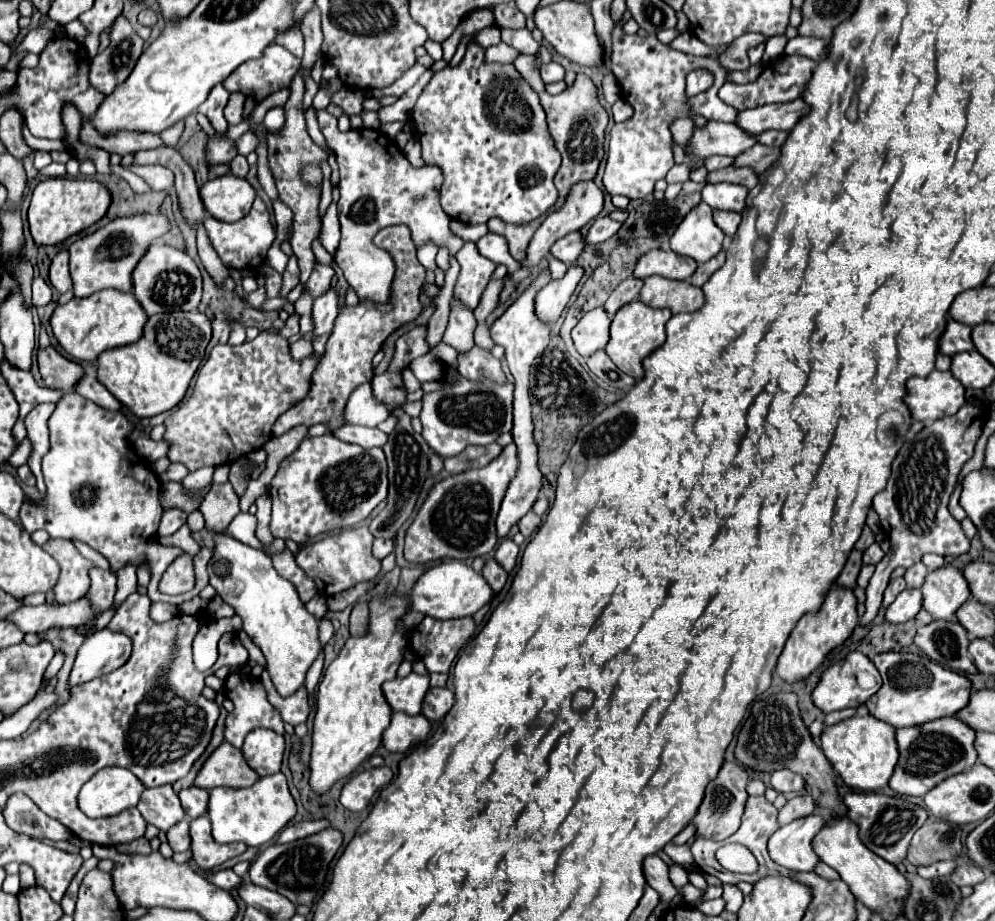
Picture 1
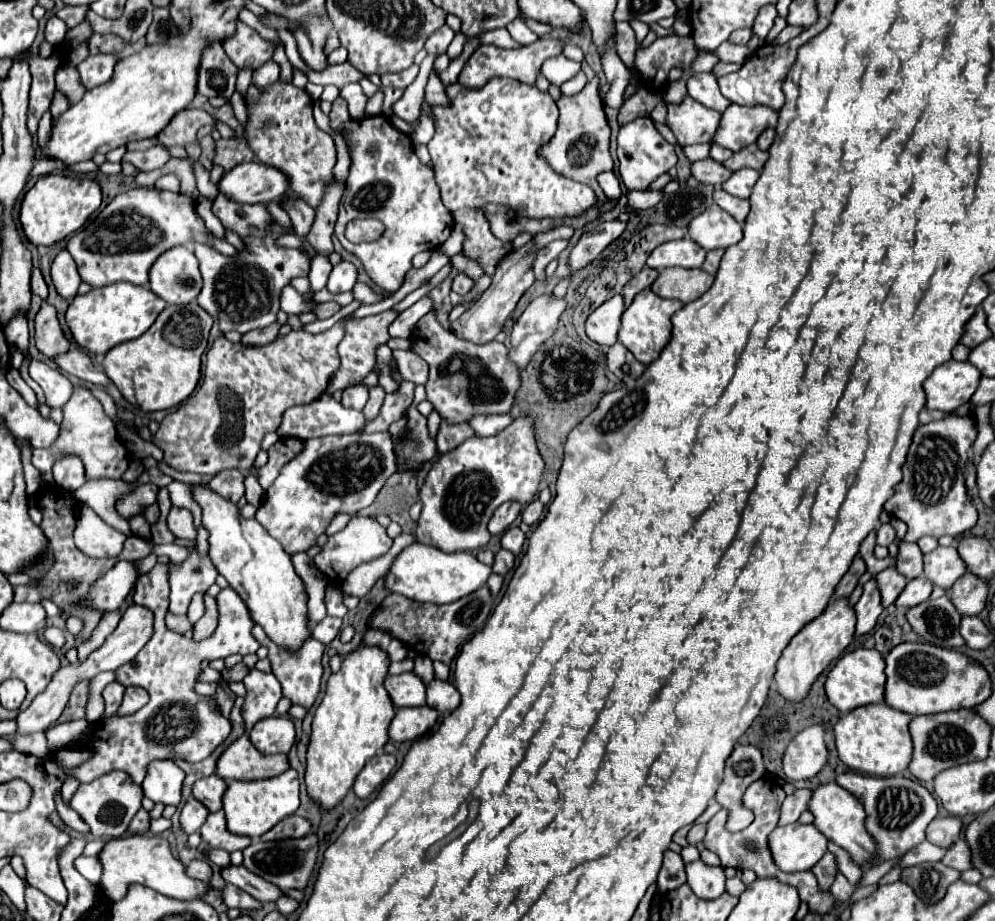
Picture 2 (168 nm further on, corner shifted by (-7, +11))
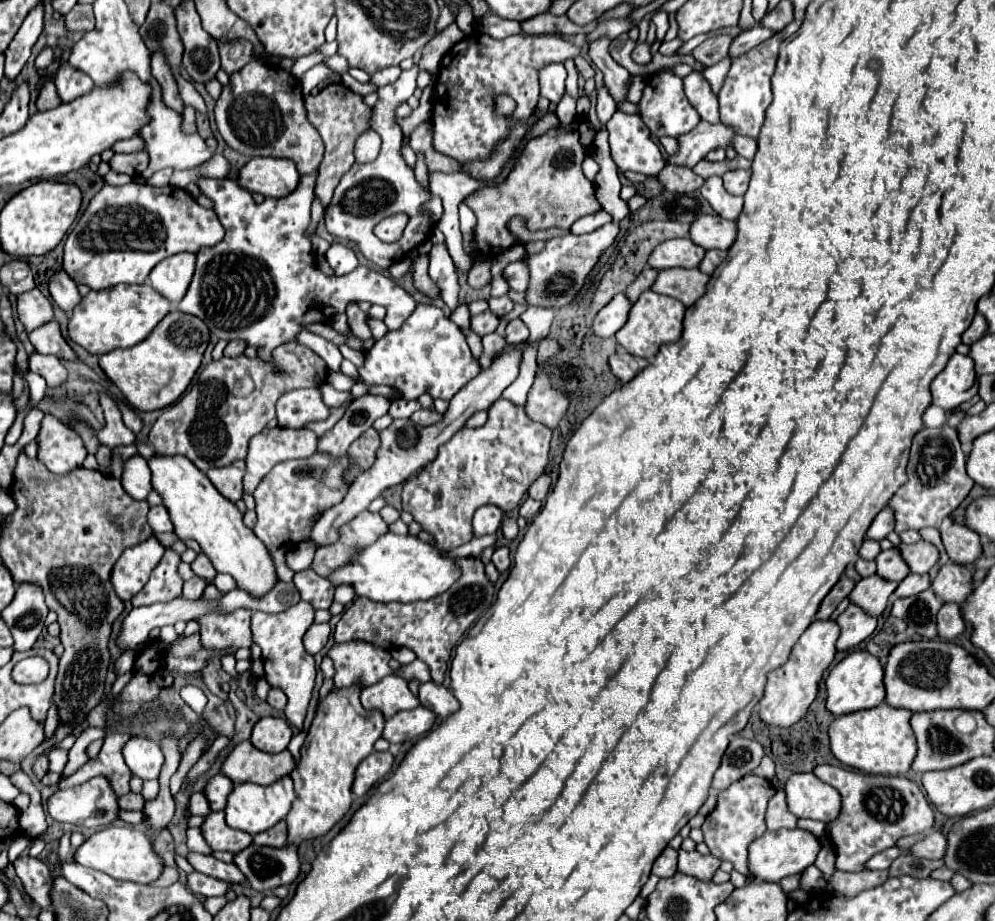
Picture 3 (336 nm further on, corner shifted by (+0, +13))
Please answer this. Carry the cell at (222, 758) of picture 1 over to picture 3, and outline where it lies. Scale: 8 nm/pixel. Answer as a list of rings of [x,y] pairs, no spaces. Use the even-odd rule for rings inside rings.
[[[242,741],[234,747],[222,765],[222,773],[234,783],[258,783],[272,785],[274,781],[290,775],[296,767],[290,751],[280,751],[276,755],[256,749],[250,741]]]

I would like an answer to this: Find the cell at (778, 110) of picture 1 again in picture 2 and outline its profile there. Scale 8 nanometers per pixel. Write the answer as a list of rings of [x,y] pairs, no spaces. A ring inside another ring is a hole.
[[[729,105],[721,117],[719,131],[715,135],[715,143],[723,145],[731,151],[739,151],[757,141],[757,137],[767,127],[777,127],[779,111],[769,109],[767,105]]]

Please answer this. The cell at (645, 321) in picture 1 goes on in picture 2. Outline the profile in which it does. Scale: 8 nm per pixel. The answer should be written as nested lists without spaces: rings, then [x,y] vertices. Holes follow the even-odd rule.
[[[643,289],[641,293],[637,293],[633,303],[625,309],[625,313],[621,317],[621,327],[617,333],[619,343],[625,345],[635,355],[635,359],[641,361],[643,365],[653,363],[659,357],[663,345],[671,337],[671,315],[681,307],[683,307],[683,303],[677,299],[663,299],[663,297],[655,295],[651,289]]]

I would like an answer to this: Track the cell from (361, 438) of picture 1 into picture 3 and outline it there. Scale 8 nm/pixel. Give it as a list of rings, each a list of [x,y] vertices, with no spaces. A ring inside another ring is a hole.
[[[292,389],[280,395],[276,403],[276,417],[282,427],[300,429],[308,421],[320,421],[328,417],[328,407],[322,403],[318,389]]]

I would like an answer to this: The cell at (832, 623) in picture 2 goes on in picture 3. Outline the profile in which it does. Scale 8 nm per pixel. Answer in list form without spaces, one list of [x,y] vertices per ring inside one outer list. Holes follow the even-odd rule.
[[[832,619],[814,621],[802,633],[802,637],[798,639],[798,643],[794,645],[794,649],[790,653],[790,659],[780,669],[776,669],[776,671],[772,671],[768,675],[764,697],[758,701],[758,715],[760,715],[760,719],[766,725],[792,727],[794,723],[798,723],[806,715],[810,703],[816,699],[818,683],[822,679],[822,673],[834,661],[838,635],[840,635],[838,625]]]

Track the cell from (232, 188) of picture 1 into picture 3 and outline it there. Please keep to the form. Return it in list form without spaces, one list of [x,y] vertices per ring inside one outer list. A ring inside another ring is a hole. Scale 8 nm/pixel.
[[[254,157],[240,169],[238,183],[250,193],[260,193],[264,197],[286,197],[298,187],[300,177],[292,159]]]

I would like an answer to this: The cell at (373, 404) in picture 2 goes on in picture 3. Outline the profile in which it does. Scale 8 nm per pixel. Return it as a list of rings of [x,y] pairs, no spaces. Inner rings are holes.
[[[364,395],[354,399],[344,417],[336,423],[334,431],[328,431],[318,441],[318,451],[340,459],[342,455],[346,455],[354,439],[358,439],[366,429],[370,429],[378,417],[388,413],[388,407],[390,401],[380,395]]]

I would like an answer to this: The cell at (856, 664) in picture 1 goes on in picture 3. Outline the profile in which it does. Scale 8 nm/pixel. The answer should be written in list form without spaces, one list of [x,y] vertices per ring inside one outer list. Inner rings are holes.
[[[854,651],[850,655],[846,655],[828,675],[826,679],[826,691],[828,691],[828,699],[826,699],[826,709],[840,717],[846,713],[854,713],[854,711],[862,711],[862,709],[872,709],[876,705],[880,705],[884,701],[884,669],[880,665],[880,661],[870,655],[868,651]]]

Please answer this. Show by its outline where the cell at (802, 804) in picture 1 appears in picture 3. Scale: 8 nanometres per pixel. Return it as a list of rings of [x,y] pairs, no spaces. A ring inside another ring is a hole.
[[[776,791],[776,795],[770,799],[768,809],[766,809],[766,827],[770,831],[778,829],[794,829],[796,827],[796,817],[788,811],[786,807],[786,795],[784,791]]]

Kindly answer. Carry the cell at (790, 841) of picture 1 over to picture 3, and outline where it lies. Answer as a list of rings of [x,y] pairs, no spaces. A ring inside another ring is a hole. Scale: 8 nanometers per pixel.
[[[780,829],[780,831],[766,831],[748,847],[748,867],[750,877],[760,879],[766,883],[778,883],[788,875],[802,873],[808,865],[814,863],[820,851],[820,843],[814,835],[802,829]]]

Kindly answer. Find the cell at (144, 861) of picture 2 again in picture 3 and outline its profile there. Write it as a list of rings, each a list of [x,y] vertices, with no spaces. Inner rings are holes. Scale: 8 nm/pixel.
[[[104,827],[96,833],[92,833],[78,849],[74,859],[82,863],[84,867],[102,871],[114,879],[122,881],[134,881],[134,883],[152,883],[162,873],[162,859],[152,847],[152,841],[142,831],[130,829],[130,827]]]

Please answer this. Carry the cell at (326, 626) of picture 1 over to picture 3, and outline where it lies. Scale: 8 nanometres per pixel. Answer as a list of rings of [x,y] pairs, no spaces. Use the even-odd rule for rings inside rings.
[[[314,623],[304,635],[304,647],[312,655],[316,655],[326,645],[328,637],[330,637],[330,625],[328,623]]]

